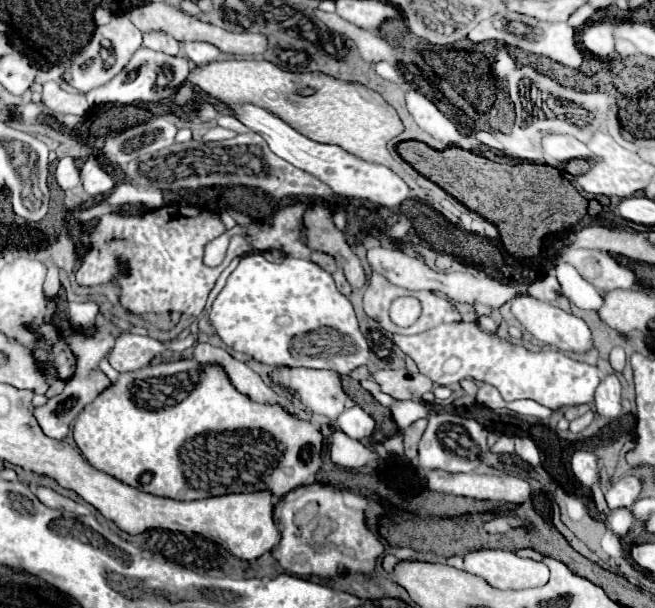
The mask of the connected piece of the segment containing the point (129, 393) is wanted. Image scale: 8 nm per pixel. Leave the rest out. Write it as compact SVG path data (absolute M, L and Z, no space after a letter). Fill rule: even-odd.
M183 359L183 361L173 361L173 363L157 363L157 365L147 365L137 371L121 373L117 383L107 387L95 401L91 401L75 419L73 427L73 439L83 453L83 457L99 471L119 479L125 485L131 485L139 491L157 495L157 497L169 497L177 501L191 501L191 499L205 499L205 497L215 497L215 495L227 495L227 493L253 493L253 491L263 491L269 489L277 497L287 495L287 491L293 491L299 485L311 485L315 481L315 473L321 467L321 447L323 447L323 435L319 425L311 421L303 421L291 413L287 413L281 405L261 405L251 401L247 395L241 395L231 381L227 379L227 373L223 367L217 365L201 365L195 363L193 359Z

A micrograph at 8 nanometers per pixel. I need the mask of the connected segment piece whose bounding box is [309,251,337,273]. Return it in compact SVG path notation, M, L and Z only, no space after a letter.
M313 251L313 253L309 255L309 259L311 259L313 263L319 263L319 267L323 267L327 273L335 273L335 271L337 271L337 263L335 263L335 259L333 259L331 255Z

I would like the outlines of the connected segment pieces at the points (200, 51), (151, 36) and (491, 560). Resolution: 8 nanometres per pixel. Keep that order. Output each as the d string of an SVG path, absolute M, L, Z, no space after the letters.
M185 43L183 45L183 53L195 63L195 65L205 65L211 63L215 59L219 59L221 51L211 45L211 43Z
M163 31L143 33L143 45L153 49L153 51L167 53L167 55L179 55L179 51L181 51L179 41L171 39L171 35L163 35Z
M481 549L463 557L465 571L483 577L499 589L527 589L545 585L549 569L543 563L521 559L511 551Z

